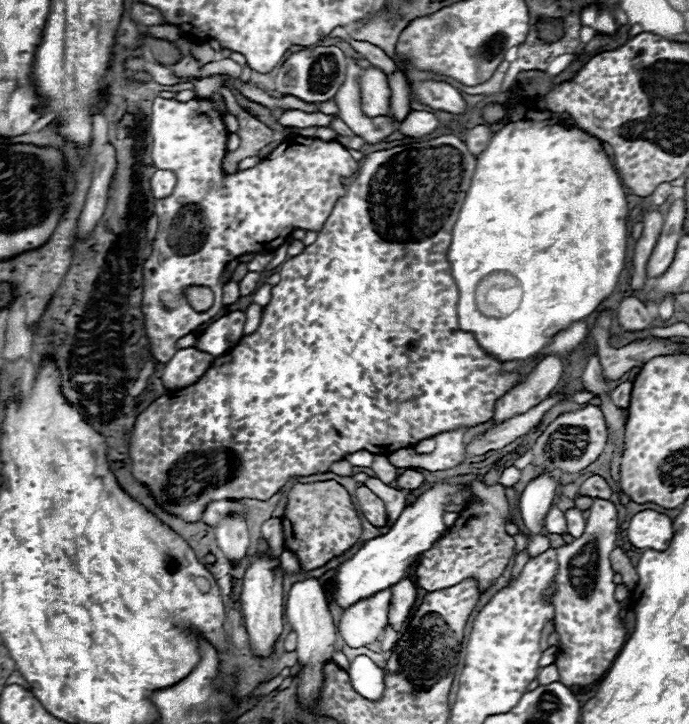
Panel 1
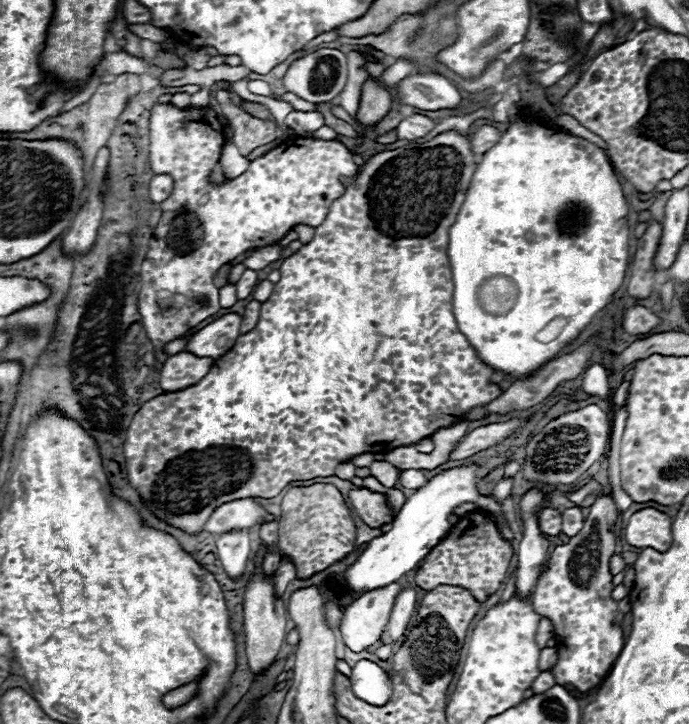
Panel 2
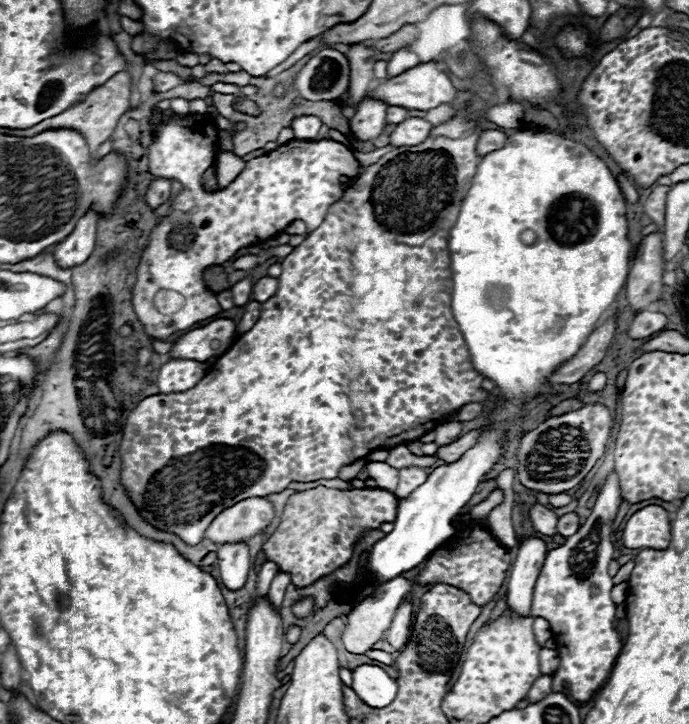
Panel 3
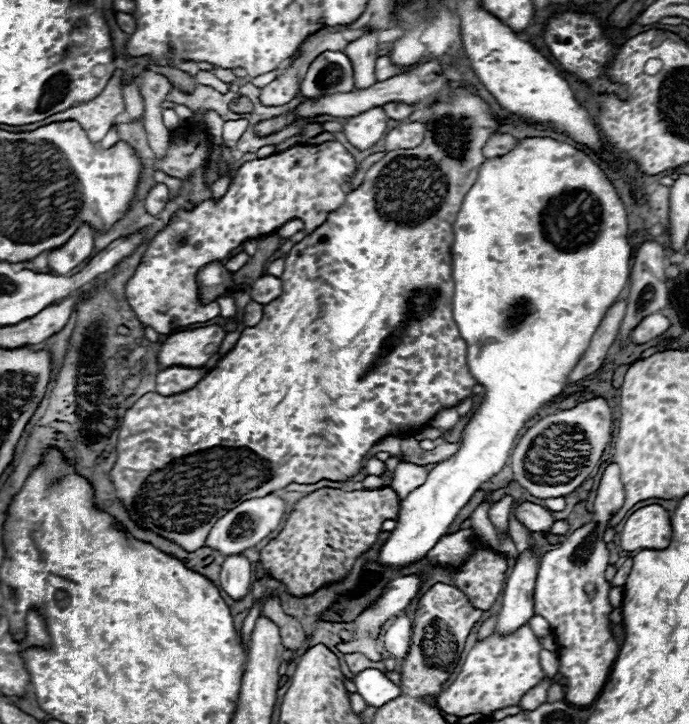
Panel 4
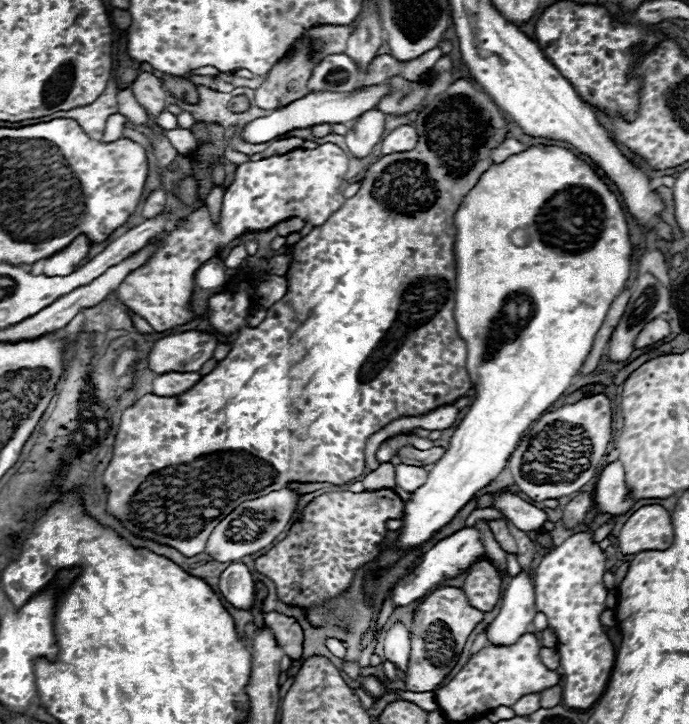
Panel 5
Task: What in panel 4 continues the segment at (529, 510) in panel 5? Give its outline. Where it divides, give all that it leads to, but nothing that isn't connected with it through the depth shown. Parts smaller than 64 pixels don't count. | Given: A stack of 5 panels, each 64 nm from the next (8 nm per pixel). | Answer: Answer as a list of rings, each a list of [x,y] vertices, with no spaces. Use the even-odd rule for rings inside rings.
[[[522,502],[518,506],[516,516],[520,518],[520,522],[530,530],[530,532],[544,532],[550,534],[550,528],[554,524],[552,512],[548,508],[542,508],[538,504],[532,502]]]

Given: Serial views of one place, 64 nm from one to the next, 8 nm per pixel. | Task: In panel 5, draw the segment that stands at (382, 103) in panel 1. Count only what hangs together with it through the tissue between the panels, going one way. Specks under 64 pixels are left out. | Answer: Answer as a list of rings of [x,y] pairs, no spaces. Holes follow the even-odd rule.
[[[374,108],[370,112],[364,112],[358,120],[354,120],[344,138],[348,150],[356,158],[364,158],[382,140],[382,134],[384,134],[384,112]]]

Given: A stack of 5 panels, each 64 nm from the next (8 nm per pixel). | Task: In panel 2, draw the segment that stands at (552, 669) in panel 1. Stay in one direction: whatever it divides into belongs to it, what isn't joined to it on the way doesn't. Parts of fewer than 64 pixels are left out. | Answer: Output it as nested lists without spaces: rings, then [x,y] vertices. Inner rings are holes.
[[[544,670],[544,672],[540,672],[540,676],[534,680],[532,690],[534,690],[534,694],[538,694],[538,692],[546,692],[546,688],[552,688],[554,684],[556,684],[556,680],[554,680],[554,672],[552,672],[552,670]]]

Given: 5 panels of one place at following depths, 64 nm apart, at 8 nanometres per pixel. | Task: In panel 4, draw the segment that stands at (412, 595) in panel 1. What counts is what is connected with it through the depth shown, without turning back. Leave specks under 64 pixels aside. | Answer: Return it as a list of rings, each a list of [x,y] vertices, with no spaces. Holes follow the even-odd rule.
[[[400,614],[384,634],[384,648],[388,650],[390,658],[402,660],[410,648],[410,638],[412,638],[410,618],[406,614]]]

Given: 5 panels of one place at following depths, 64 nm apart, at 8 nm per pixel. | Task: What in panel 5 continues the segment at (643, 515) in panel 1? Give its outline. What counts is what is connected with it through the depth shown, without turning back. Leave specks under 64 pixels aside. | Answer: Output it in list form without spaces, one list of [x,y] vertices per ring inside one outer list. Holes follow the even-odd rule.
[[[660,504],[636,510],[618,534],[622,554],[638,554],[642,550],[666,550],[672,544],[670,512]]]

